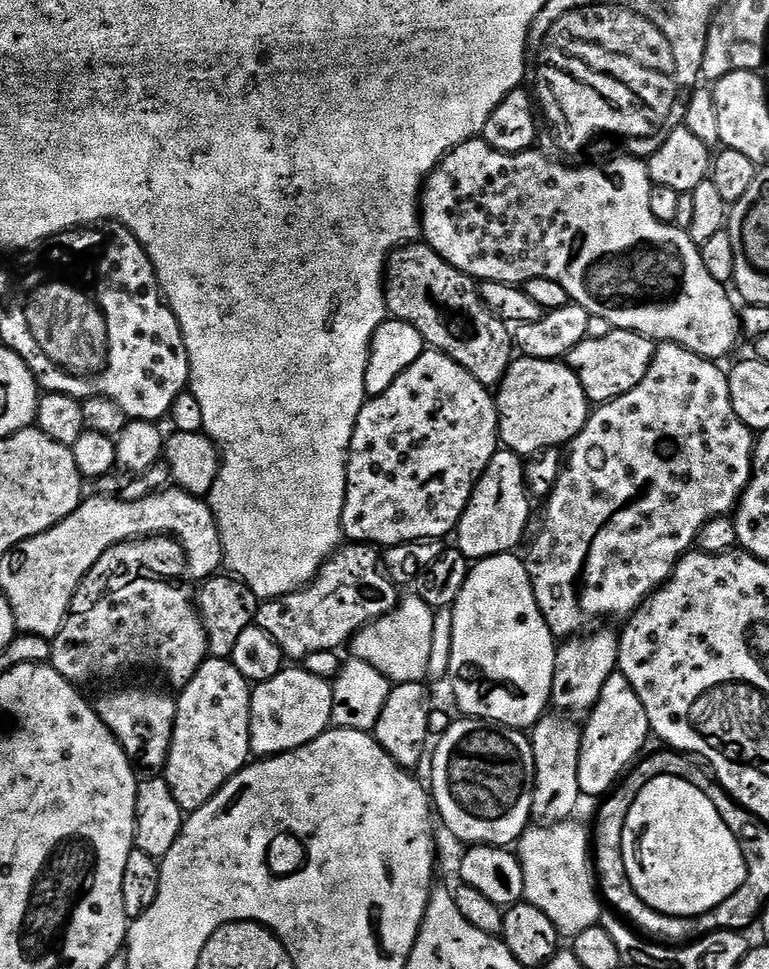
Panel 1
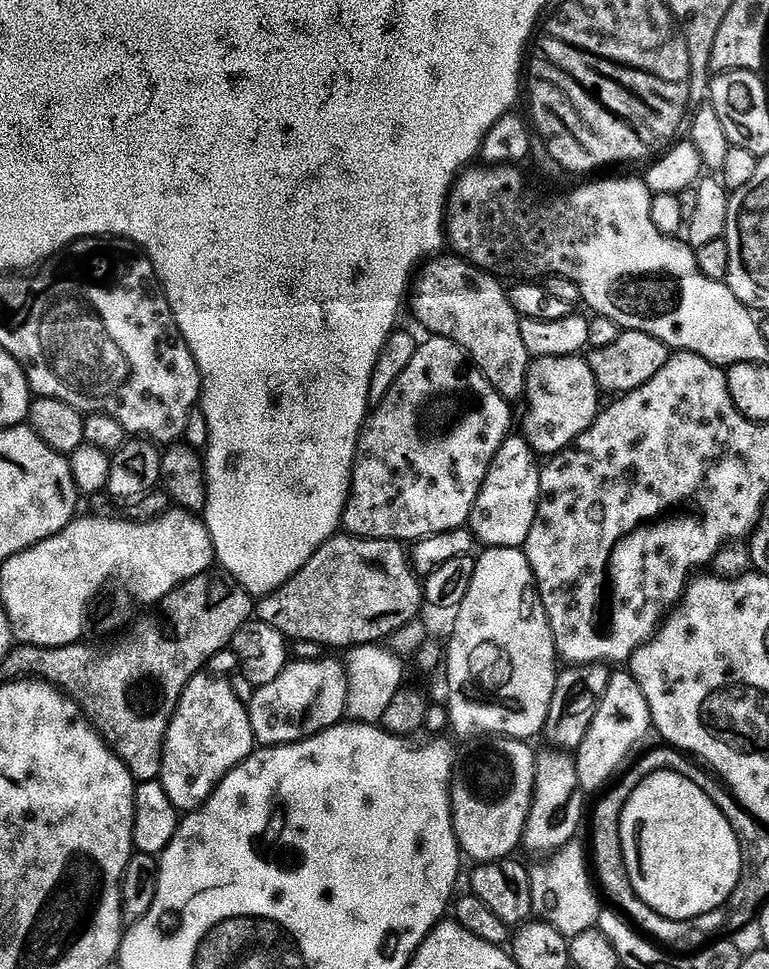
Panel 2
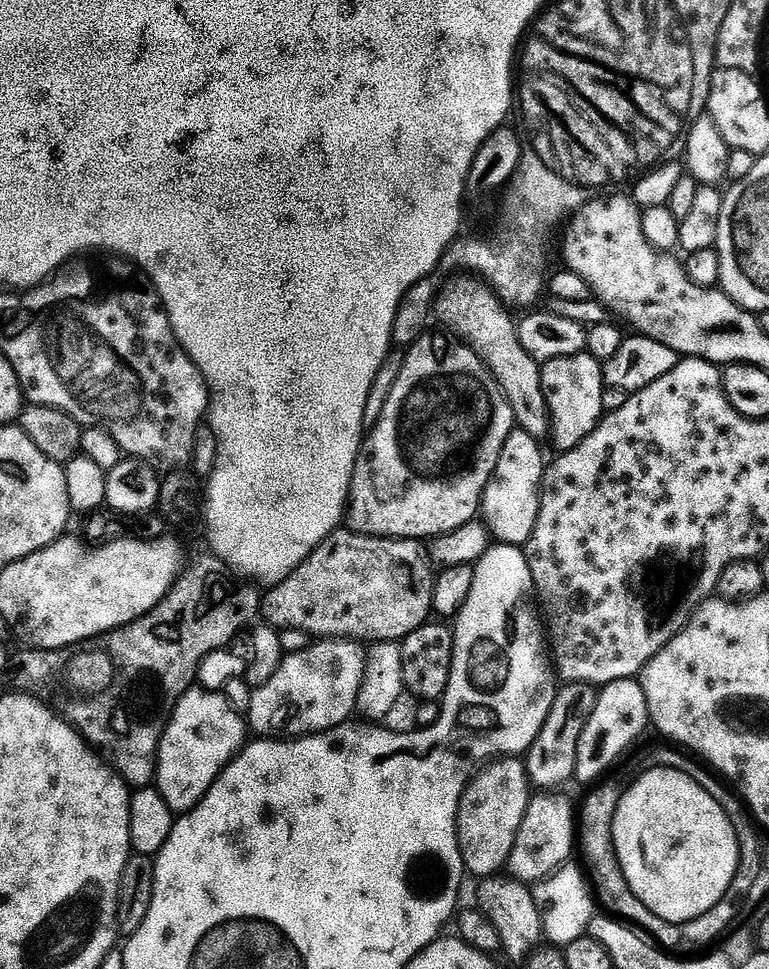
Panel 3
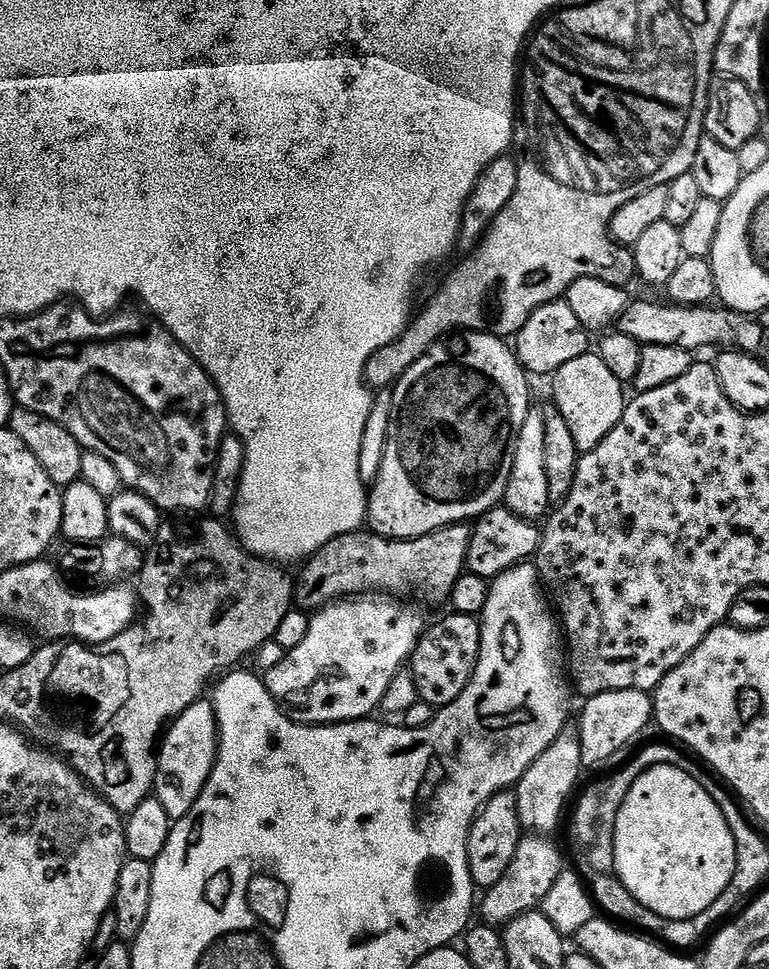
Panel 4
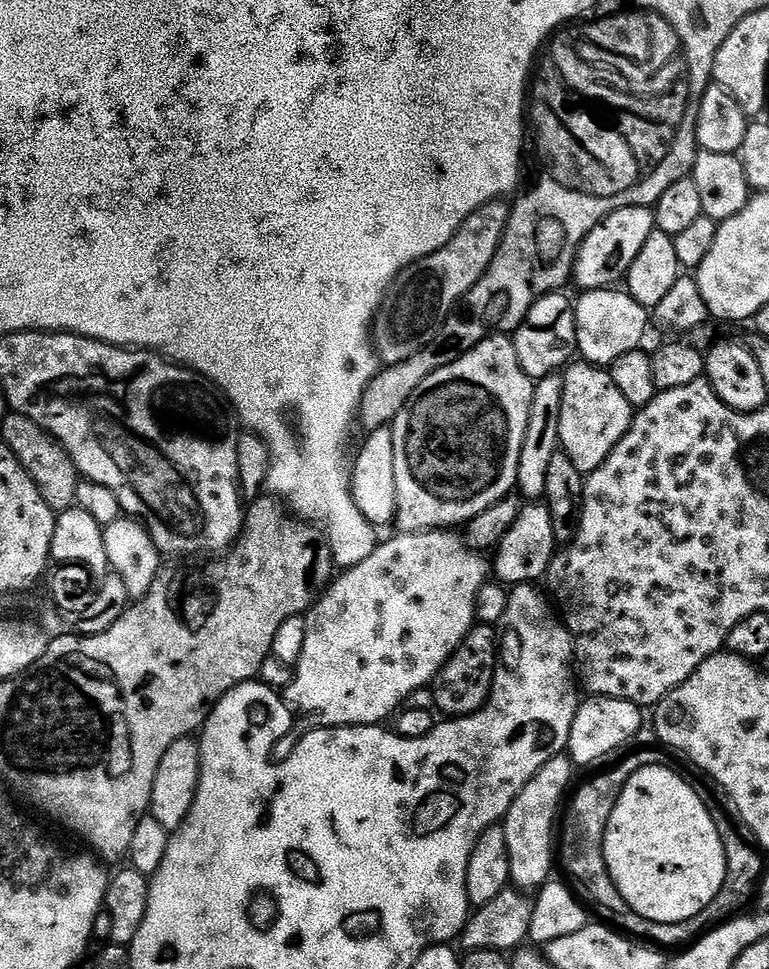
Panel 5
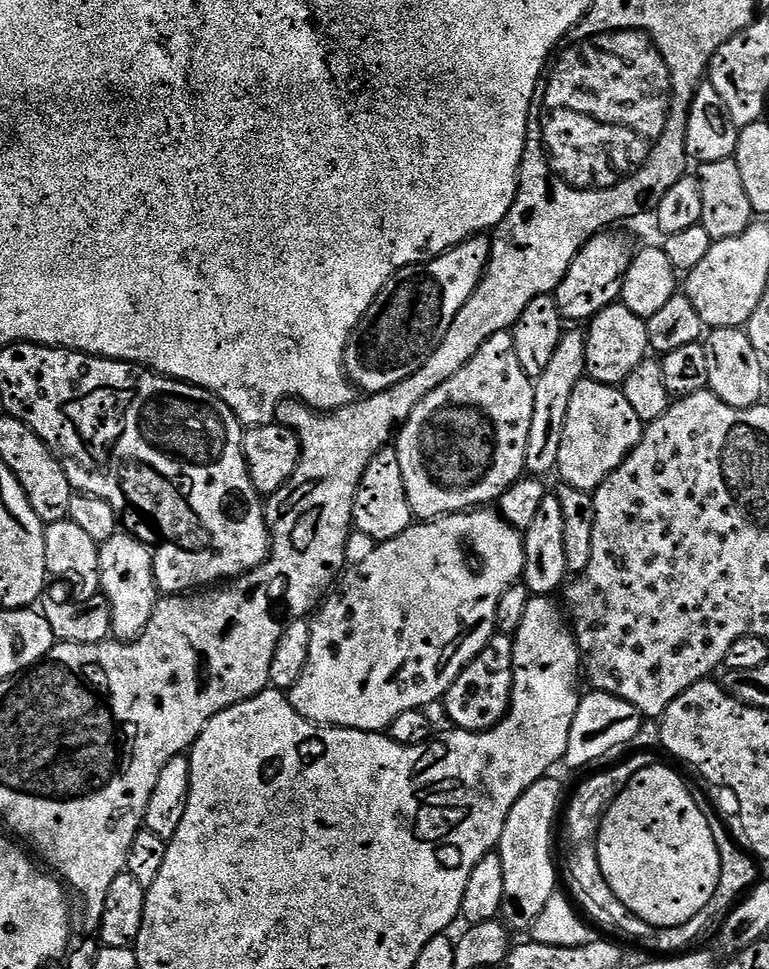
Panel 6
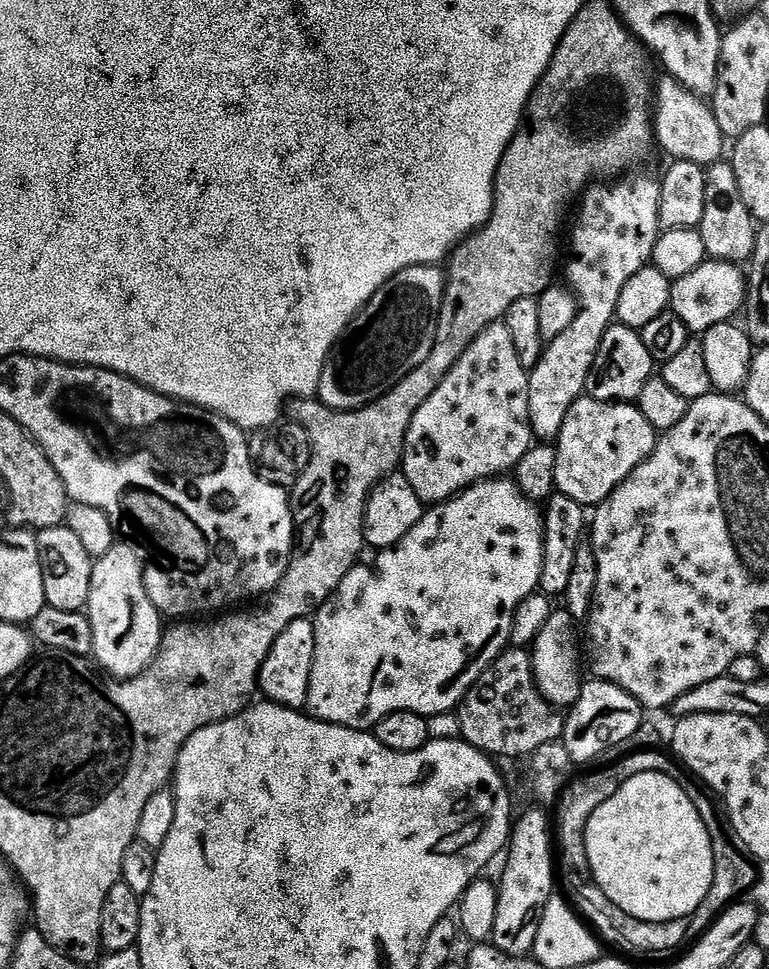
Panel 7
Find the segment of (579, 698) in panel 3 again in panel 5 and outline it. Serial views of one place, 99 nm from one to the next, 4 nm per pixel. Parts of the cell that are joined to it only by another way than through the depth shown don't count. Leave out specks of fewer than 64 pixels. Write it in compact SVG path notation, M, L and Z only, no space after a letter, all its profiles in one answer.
M567 755L552 757L550 762L546 762L546 766L542 766L542 770L538 770L538 774L534 774L534 778L530 778L530 782L526 782L526 786L520 791L518 798L514 798L508 815L502 821L512 867L511 883L517 889L539 890L549 883L552 860L554 864L554 829L561 811L560 799L572 780L572 771L574 765Z

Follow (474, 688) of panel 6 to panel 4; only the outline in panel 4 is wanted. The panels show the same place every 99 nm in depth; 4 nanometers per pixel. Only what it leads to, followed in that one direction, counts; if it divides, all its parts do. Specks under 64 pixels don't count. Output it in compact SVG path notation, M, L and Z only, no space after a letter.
M461 612L448 614L441 624L427 629L416 644L410 661L416 694L421 704L437 710L450 706L466 690L474 674L480 649L480 621Z

